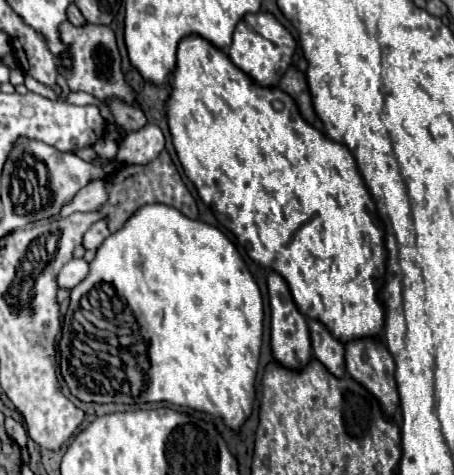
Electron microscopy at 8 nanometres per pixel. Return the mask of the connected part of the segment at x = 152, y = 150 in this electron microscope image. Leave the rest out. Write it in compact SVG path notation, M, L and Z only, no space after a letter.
M147 124L137 132L127 132L119 142L117 162L121 164L149 164L165 148L165 136L155 124Z

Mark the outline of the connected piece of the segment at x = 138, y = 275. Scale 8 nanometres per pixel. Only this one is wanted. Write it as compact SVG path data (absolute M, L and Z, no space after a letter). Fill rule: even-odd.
M147 204L139 208L127 222L125 226L111 234L101 248L97 250L95 260L91 262L89 276L77 284L71 292L71 304L63 320L63 338L59 342L61 350L61 374L71 390L73 396L77 396L83 402L97 402L97 404L107 404L107 402L117 402L117 404L151 404L151 402L171 402L175 406L185 406L193 408L199 412L213 414L221 418L231 430L239 430L245 420L253 412L253 402L255 402L255 376L257 376L257 366L259 366L259 350L261 350L261 330L263 330L263 300L259 286L255 284L251 272L245 268L245 262L233 242L217 228L199 222L199 220L189 220L183 216L179 210L165 206L165 204ZM119 352L125 352L125 364L115 360L113 356Z

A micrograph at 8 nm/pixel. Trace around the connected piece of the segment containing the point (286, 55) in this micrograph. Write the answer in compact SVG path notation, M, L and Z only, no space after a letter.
M271 12L245 14L235 28L233 42L227 50L233 64L243 72L247 72L261 86L277 86L283 72L291 64L293 52L295 52L295 40L291 32Z

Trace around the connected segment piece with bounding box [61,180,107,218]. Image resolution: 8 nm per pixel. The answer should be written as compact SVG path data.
M93 180L91 184L87 184L85 188L81 188L77 192L77 196L63 206L61 216L69 216L75 210L79 212L99 212L99 208L103 208L103 204L107 204L107 184L103 184L103 180Z

